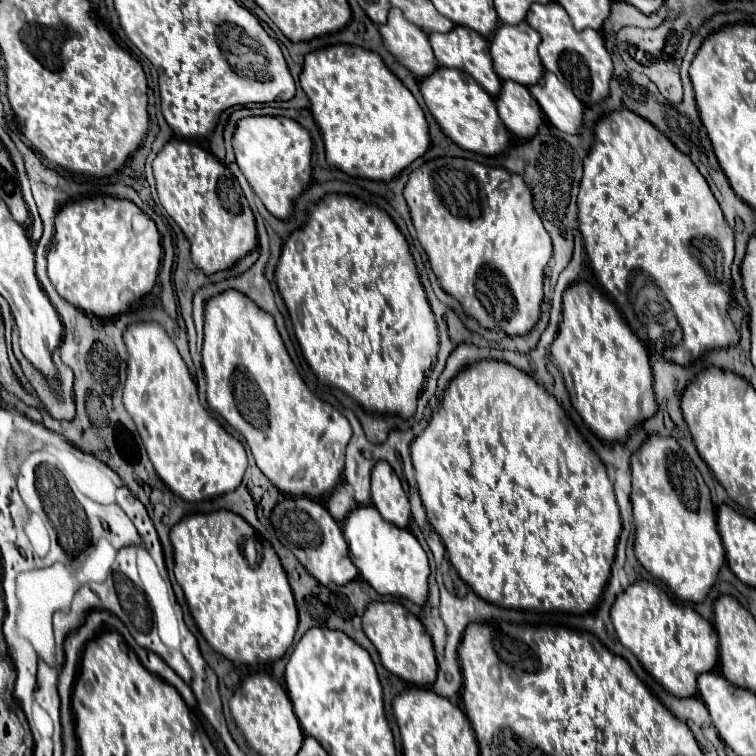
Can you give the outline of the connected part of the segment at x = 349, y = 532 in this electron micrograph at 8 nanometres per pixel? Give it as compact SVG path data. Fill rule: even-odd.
M358 507L344 521L344 537L348 553L358 567L364 581L368 581L378 593L406 597L416 605L424 605L428 597L428 557L418 539L408 529L398 529L382 519L374 507Z

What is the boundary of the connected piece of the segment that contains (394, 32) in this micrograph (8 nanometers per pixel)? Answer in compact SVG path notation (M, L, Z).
M390 9L388 21L378 27L386 49L416 77L428 77L438 69L428 35L404 19L400 9Z

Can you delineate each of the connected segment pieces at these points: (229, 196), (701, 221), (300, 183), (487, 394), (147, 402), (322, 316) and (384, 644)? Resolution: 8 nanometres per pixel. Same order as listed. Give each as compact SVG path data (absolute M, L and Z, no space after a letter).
M174 137L156 155L152 169L160 203L184 231L190 241L192 263L204 271L204 275L230 269L256 247L258 239L252 209L234 175L212 153Z
M620 109L614 111L606 117L602 117L596 127L594 127L594 145L590 153L584 159L584 175L580 181L580 193L578 193L578 227L584 237L584 247L592 265L592 271L596 279L602 283L602 287L608 291L610 297L614 297L616 307L622 311L624 319L632 327L632 331L644 341L646 349L666 361L678 363L682 367L690 367L702 353L712 351L712 349L722 349L722 347L732 347L740 341L740 333L734 327L730 315L728 315L728 303L732 295L732 277L730 277L730 265L734 259L734 231L726 223L722 209L718 201L714 199L706 179L694 169L694 163L680 153L670 139L666 139L654 125L650 125L646 119L638 117L632 111Z
M246 117L238 121L232 147L240 171L264 207L276 219L288 219L294 213L294 201L308 189L312 179L310 133L288 117Z
M494 359L478 361L466 369L462 369L446 387L444 399L436 413L432 415L428 427L414 439L412 443L412 463L416 471L418 491L422 497L422 505L426 509L428 521L434 531L442 537L446 545L446 553L460 579L466 581L472 591L484 601L506 607L506 609L522 609L522 611L566 611L566 613L588 613L596 607L602 597L602 591L610 579L610 565L614 561L616 543L622 531L622 521L614 497L614 487L606 475L606 467L600 457L592 451L592 447L576 433L572 421L566 417L560 403L530 375L524 371Z
M138 321L124 331L128 377L124 407L134 419L158 477L182 499L202 501L234 491L248 459L242 443L200 405L198 389L168 333L154 321Z
M348 195L322 197L308 223L284 243L276 285L288 307L302 355L322 383L348 393L366 411L394 413L402 419L414 415L426 371L436 361L438 327L408 243L386 211Z
M374 601L368 605L364 617L362 617L362 627L366 637L374 643L374 647L380 653L380 661L382 665L398 675L400 679L420 685L420 687L428 687L436 681L436 673L438 673L438 665L436 665L436 655L434 655L434 647L432 641L424 629L424 625L400 603L394 601Z

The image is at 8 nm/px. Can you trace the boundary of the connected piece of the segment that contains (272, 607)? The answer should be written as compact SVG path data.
M232 511L214 513L193 513L178 521L170 531L174 545L174 575L184 589L190 613L204 635L206 643L226 659L242 665L264 665L278 661L292 645L298 613L292 589L286 579L286 571L272 549L272 545L258 535L240 515Z

